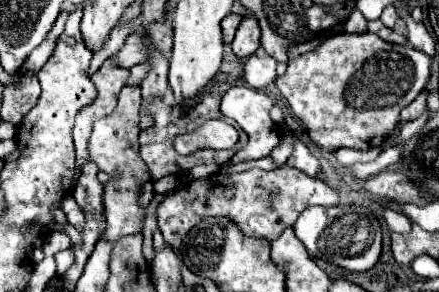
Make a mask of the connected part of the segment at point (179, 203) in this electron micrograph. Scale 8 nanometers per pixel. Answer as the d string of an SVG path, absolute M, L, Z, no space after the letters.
M278 167L274 171L248 169L234 175L214 173L208 179L184 183L176 187L172 195L166 195L160 203L158 227L166 245L170 245L174 253L180 251L184 235L206 217L228 217L242 233L246 233L246 237L274 241L286 227L294 225L306 207L334 207L338 203L338 193L332 187L328 187L318 177L308 177L294 167Z

